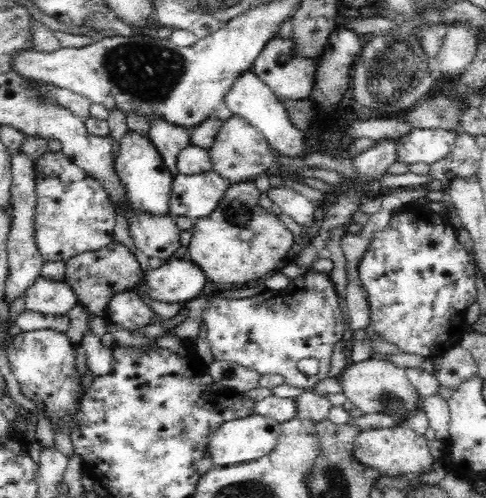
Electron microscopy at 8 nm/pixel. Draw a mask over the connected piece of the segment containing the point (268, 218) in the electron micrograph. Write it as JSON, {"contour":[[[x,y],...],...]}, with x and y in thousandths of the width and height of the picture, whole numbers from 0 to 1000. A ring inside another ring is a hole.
{"contour":[[[525,361],[475,371],[440,426],[399,442],[399,468],[387,494],[391,520],[447,574],[502,570],[549,556],[553,546],[570,546],[591,530],[611,500],[601,466],[572,442],[572,434],[535,414],[535,396]],[[502,460],[523,472],[510,486],[494,480],[494,466]]]}

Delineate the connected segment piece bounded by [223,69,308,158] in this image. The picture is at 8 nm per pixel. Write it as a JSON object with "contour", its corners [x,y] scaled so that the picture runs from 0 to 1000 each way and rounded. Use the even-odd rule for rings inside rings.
{"contour":[[[516,139],[479,159],[477,177],[469,181],[459,203],[479,231],[502,237],[514,253],[521,253],[570,309],[597,313],[597,317],[626,315],[634,301],[632,275],[623,263],[601,249],[580,205],[582,201],[574,199],[568,187],[549,169],[543,169]]]}

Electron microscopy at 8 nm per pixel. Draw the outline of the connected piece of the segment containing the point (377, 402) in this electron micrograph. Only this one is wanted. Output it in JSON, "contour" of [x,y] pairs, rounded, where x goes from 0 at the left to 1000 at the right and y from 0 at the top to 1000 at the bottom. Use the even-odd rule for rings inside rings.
{"contour":[[[753,721],[708,739],[695,755],[712,799],[724,805],[747,831],[794,831],[813,835],[817,847],[852,823],[868,819],[860,781],[835,755],[833,741],[790,721]]]}

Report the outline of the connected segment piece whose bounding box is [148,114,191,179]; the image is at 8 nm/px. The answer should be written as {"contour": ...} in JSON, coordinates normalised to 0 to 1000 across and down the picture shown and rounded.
{"contour":[[[313,229],[307,243],[307,269],[313,289],[333,315],[340,335],[350,343],[354,359],[370,349],[364,335],[368,305],[393,289],[383,257],[342,245],[331,233]]]}

